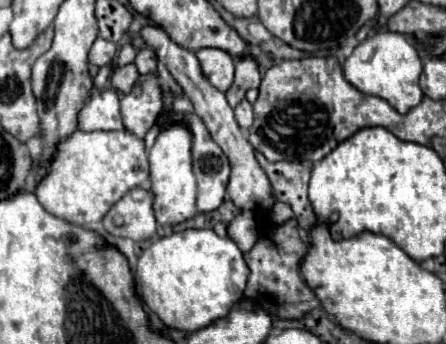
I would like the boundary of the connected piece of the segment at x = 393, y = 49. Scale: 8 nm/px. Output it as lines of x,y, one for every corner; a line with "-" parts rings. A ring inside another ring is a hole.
380,30
374,36
360,42
352,56
344,62
346,80
356,86
360,92
384,98
390,102
400,114
408,112
422,100
422,90
418,86
418,78
422,74
422,60
416,52
416,46
398,32

